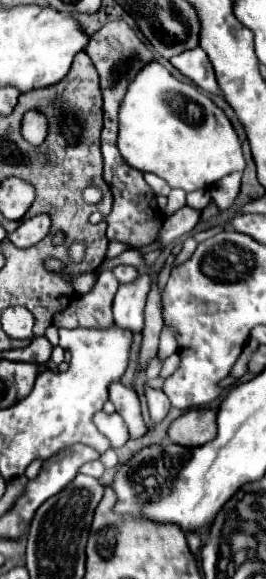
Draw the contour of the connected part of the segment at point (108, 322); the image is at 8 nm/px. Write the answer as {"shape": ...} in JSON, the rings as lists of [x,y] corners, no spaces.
{"shape":[[[100,270],[95,287],[85,293],[85,297],[73,300],[66,309],[56,313],[53,324],[59,322],[73,323],[73,327],[93,327],[93,329],[105,329],[113,325],[111,315],[111,301],[117,293],[117,279],[113,277],[112,270]]]}

